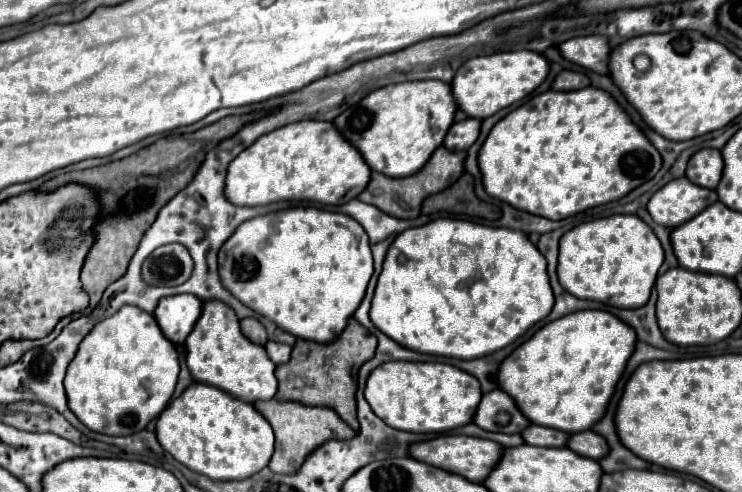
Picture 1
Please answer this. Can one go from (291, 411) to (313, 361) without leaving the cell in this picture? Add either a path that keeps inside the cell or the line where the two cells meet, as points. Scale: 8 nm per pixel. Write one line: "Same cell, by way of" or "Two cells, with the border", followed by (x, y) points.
Two cells, with the border (276, 397), (276, 399), (297, 401), (306, 405), (328, 406), (335, 410), (356, 431)

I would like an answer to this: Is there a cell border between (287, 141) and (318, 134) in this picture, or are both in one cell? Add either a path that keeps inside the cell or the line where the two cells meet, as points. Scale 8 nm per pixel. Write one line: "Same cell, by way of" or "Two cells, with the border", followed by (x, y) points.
Same cell, by way of (311, 138)

